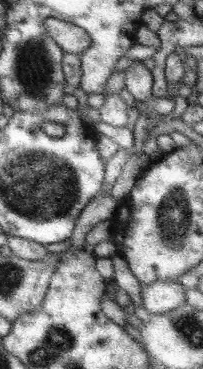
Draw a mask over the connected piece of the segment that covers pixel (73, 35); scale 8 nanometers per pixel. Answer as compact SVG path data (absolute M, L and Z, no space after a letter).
M57 18L44 19L44 30L51 37L50 44L60 47L63 52L80 56L90 45L90 36L83 28Z

